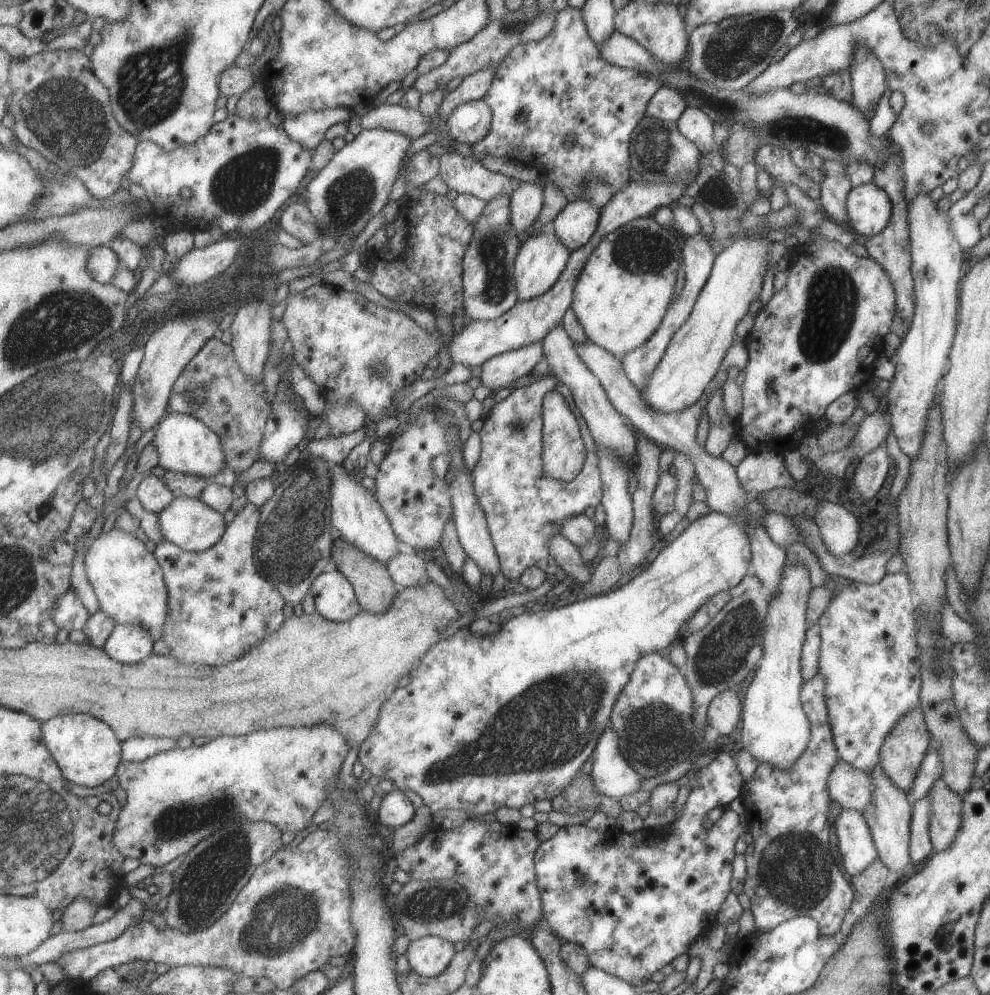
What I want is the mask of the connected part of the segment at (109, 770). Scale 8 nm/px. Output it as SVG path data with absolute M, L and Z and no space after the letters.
M87 713L59 715L42 723L42 731L46 745L70 784L93 788L106 784L107 780L118 774L118 768L124 761L123 743L113 728L102 719Z

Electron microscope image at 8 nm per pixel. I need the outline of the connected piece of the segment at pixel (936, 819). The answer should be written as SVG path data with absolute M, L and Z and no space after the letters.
M937 777L928 790L928 835L934 852L947 848L960 825L961 799Z

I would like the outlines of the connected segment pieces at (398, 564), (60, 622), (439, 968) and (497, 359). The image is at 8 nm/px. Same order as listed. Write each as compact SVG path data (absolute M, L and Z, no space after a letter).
M414 551L396 553L384 567L397 587L420 587L431 580L425 571L425 562Z
M71 588L56 598L52 610L52 617L54 618L55 624L61 630L66 630L70 633L85 630L91 618L91 612L81 602L81 598L77 596L77 592Z
M425 935L410 941L404 952L410 970L414 970L422 977L432 977L442 973L453 953L453 944L435 935Z
M541 341L492 356L481 365L481 384L491 391L509 387L520 376L529 374L542 356Z

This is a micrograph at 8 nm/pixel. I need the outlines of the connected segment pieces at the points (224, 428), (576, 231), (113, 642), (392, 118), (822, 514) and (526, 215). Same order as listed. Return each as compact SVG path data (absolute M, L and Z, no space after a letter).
M219 336L207 341L189 362L175 383L168 414L183 413L207 423L221 438L227 464L235 474L243 474L256 460L261 460L261 445L271 416L271 394L265 381L254 381L239 366L234 347L221 342Z
M579 199L568 202L549 226L566 249L574 251L591 238L599 213L600 209L596 209L590 202Z
M119 623L103 648L116 661L135 664L143 662L153 654L155 641L152 630L146 626Z
M383 104L353 119L359 119L359 125L362 129L379 127L387 130L394 130L395 132L408 136L411 140L423 136L423 134L430 130L430 120L428 116L421 114L418 109L406 109L399 104L386 106Z
M834 499L817 503L812 519L818 526L824 547L835 556L848 553L857 542L857 522L853 514Z
M524 180L517 185L508 196L510 198L510 223L512 229L520 238L529 232L541 210L542 187L538 183Z

